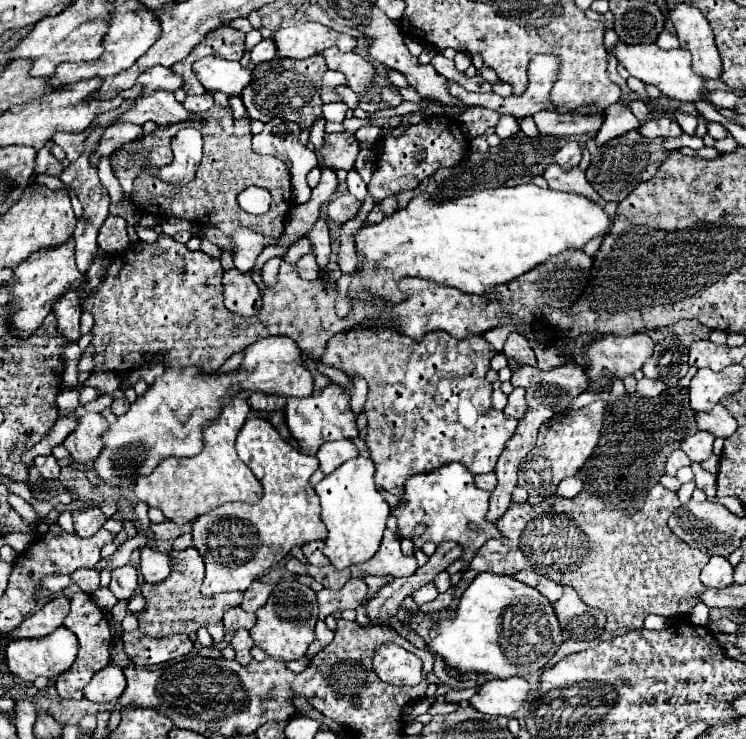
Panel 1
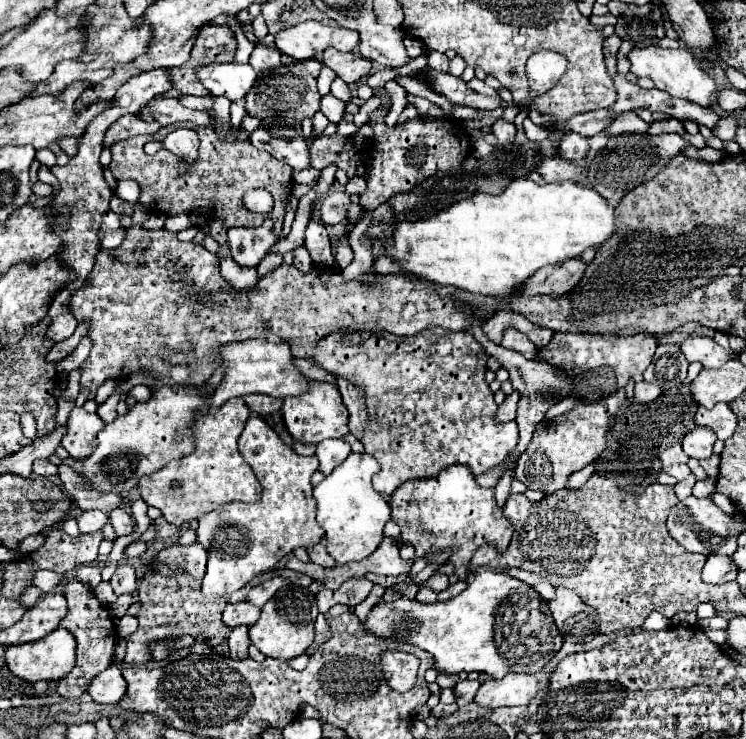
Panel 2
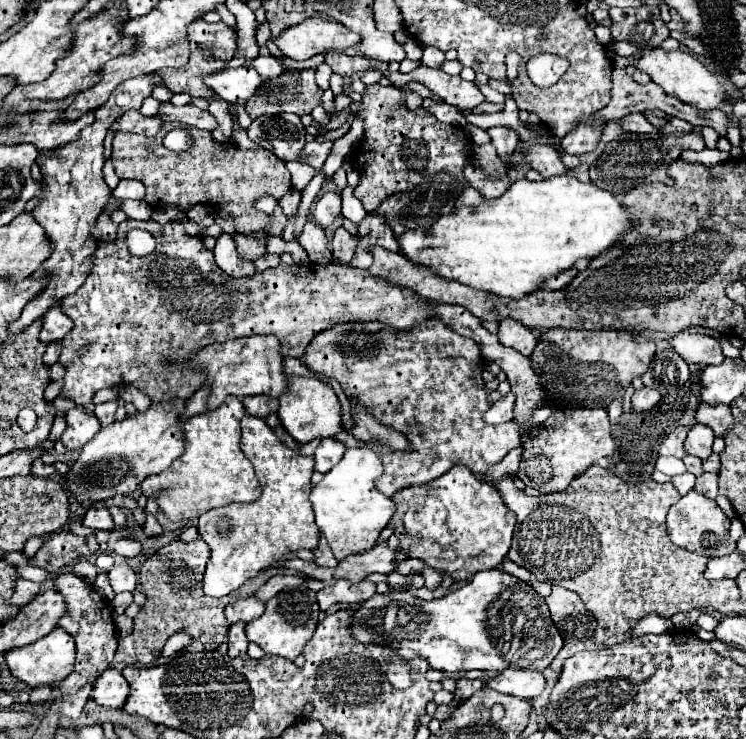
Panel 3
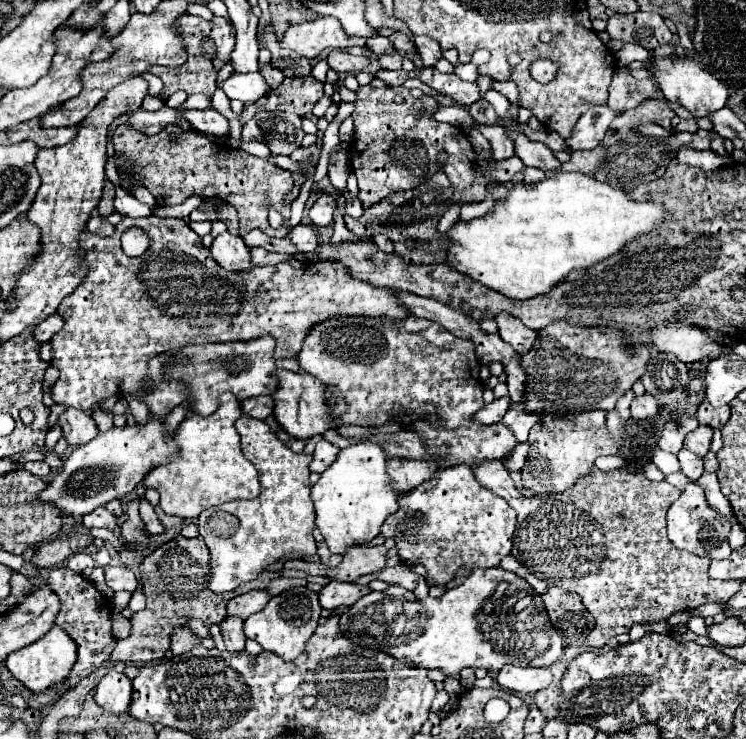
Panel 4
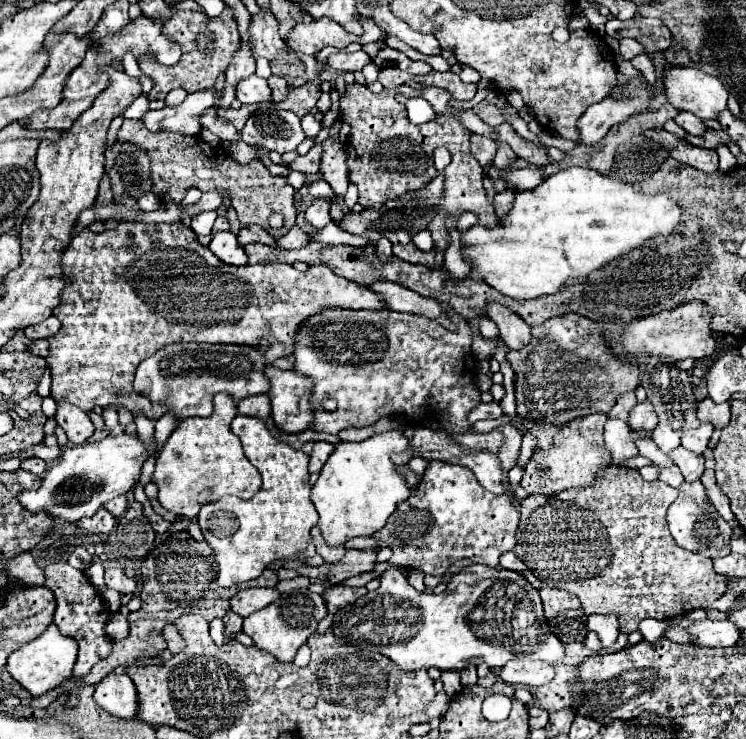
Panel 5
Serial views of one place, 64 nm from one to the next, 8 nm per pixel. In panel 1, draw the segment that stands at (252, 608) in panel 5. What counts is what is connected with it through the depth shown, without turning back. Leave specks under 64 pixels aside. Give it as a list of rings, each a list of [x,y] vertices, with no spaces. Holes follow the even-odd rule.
[[[230,608],[226,614],[224,614],[224,628],[228,632],[236,632],[240,628],[244,630],[250,630],[254,626],[254,620],[256,616],[252,612],[242,612],[242,608]]]

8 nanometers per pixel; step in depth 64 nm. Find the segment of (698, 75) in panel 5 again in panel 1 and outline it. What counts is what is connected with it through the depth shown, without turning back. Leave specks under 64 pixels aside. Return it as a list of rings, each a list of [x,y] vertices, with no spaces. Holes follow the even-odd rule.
[[[618,40],[612,48],[610,54],[616,56],[618,64],[622,64],[630,76],[642,80],[644,84],[654,84],[662,94],[666,94],[672,100],[682,100],[682,102],[694,102],[700,100],[702,96],[702,88],[704,88],[704,80],[694,74],[692,64],[690,64],[690,52],[678,48],[678,50],[662,50],[656,44],[624,44],[622,40]]]

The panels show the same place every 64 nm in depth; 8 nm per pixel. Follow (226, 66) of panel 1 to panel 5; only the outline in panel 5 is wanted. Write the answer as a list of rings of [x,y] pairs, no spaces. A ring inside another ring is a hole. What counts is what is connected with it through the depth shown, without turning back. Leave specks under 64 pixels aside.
[[[252,74],[248,78],[238,80],[236,84],[236,98],[242,104],[256,104],[256,102],[264,102],[270,100],[270,86],[264,78]]]

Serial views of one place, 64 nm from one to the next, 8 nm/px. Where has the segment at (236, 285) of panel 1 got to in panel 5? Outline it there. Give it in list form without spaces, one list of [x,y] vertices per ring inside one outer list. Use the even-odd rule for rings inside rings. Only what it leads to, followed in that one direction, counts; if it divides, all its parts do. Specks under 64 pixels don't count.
[[[218,232],[218,234],[214,234],[208,248],[224,264],[232,264],[232,266],[246,266],[248,264],[248,256],[246,256],[244,248],[240,246],[236,234],[232,234],[232,232]]]

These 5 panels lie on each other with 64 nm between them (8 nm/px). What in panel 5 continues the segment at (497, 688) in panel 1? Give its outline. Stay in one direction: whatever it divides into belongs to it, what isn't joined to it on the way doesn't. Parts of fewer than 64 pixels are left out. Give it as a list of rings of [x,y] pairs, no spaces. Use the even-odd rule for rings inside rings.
[[[518,658],[514,662],[508,662],[498,678],[508,684],[522,684],[528,688],[538,688],[548,684],[554,678],[554,668],[548,662],[530,660],[530,658]]]

